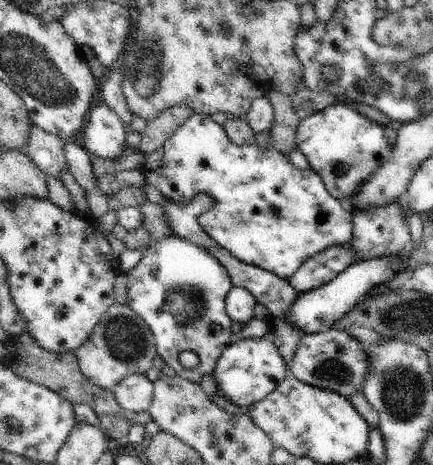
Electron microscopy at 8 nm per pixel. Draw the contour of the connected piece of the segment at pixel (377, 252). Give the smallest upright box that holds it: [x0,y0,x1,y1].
[352,202,416,262]

